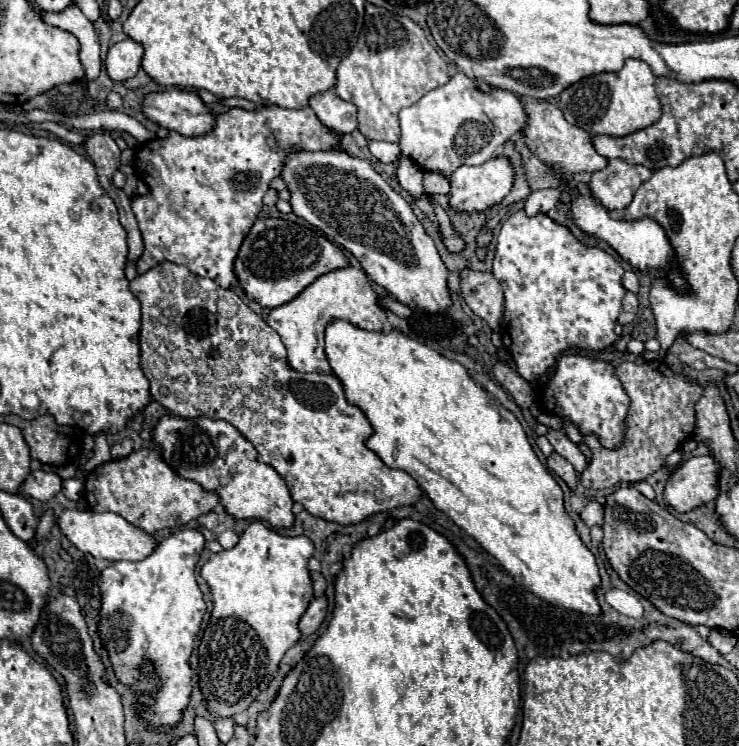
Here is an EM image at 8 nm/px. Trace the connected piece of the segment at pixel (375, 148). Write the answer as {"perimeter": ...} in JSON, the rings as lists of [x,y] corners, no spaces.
{"perimeter":[[[370,142],[370,152],[382,164],[392,164],[400,158],[400,146],[396,142]]]}

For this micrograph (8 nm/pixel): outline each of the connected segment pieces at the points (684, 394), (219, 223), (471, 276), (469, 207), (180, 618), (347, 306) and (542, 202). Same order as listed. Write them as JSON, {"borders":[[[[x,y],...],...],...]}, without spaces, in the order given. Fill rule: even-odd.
{"borders":[[[[650,360],[646,364],[620,362],[614,366],[616,376],[620,378],[628,398],[626,430],[620,448],[608,450],[600,446],[596,434],[584,434],[582,442],[590,448],[592,460],[588,468],[580,474],[580,484],[586,488],[612,488],[616,484],[634,484],[664,466],[664,460],[670,452],[678,450],[684,440],[694,432],[694,404],[702,396],[702,386],[694,380],[688,380],[684,374],[672,372],[662,360]]],[[[276,104],[260,110],[230,108],[214,116],[214,128],[204,136],[182,136],[170,132],[168,138],[154,138],[136,152],[136,164],[144,182],[150,188],[148,196],[132,198],[132,212],[138,220],[138,228],[144,240],[144,252],[138,258],[138,274],[168,260],[184,264],[192,274],[210,278],[222,288],[230,288],[236,280],[234,260],[242,246],[244,236],[256,222],[262,210],[262,198],[274,178],[280,176],[286,156],[290,152],[318,152],[318,150],[342,150],[340,138],[328,130],[314,114],[312,108],[288,110]]],[[[460,270],[460,288],[464,302],[474,314],[484,318],[492,330],[498,330],[504,312],[504,294],[500,282],[490,272]]],[[[490,158],[488,162],[480,164],[480,166],[460,166],[454,170],[454,174],[450,176],[450,206],[454,210],[466,210],[466,212],[474,212],[474,210],[486,210],[492,208],[494,204],[500,204],[504,200],[504,196],[512,190],[514,184],[514,166],[508,158]]],[[[182,528],[178,532],[174,532],[172,536],[168,536],[166,540],[162,540],[158,544],[158,548],[154,550],[154,554],[150,554],[148,558],[140,560],[140,562],[114,562],[112,566],[108,566],[104,572],[102,572],[102,578],[100,578],[100,590],[102,590],[102,610],[100,610],[100,636],[102,636],[102,642],[104,646],[108,648],[108,654],[110,654],[110,664],[116,672],[116,676],[120,678],[120,682],[124,684],[134,684],[140,676],[140,664],[144,660],[144,656],[148,656],[154,664],[156,664],[156,670],[160,672],[160,688],[156,690],[156,696],[150,698],[150,696],[144,696],[146,704],[150,706],[146,712],[144,712],[144,720],[148,720],[150,726],[176,726],[180,722],[180,716],[182,716],[182,710],[186,708],[188,700],[190,700],[190,692],[192,692],[192,686],[190,686],[190,678],[192,678],[192,670],[188,666],[188,658],[192,654],[192,646],[194,646],[194,638],[198,636],[200,632],[200,624],[202,624],[202,616],[206,612],[206,604],[202,600],[202,592],[198,588],[198,582],[196,582],[196,562],[200,560],[200,554],[204,550],[204,544],[206,544],[206,538],[204,534],[198,530],[198,528]]],[[[348,266],[320,276],[294,300],[274,308],[268,314],[266,324],[280,334],[286,346],[288,366],[292,366],[292,370],[332,374],[332,368],[328,366],[328,358],[324,352],[324,330],[332,320],[346,320],[370,332],[380,332],[384,328],[387,322],[387,310],[378,302],[378,292],[370,286],[362,270]]],[[[546,188],[546,190],[538,190],[532,192],[526,202],[524,202],[524,210],[528,216],[534,216],[538,212],[548,212],[552,210],[556,204],[560,202],[560,190],[558,188]]]]}

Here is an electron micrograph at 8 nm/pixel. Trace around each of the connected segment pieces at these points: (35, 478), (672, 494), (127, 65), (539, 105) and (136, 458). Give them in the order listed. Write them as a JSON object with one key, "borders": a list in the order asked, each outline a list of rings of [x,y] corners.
{"borders":[[[[36,470],[30,474],[30,478],[22,484],[20,494],[24,496],[24,492],[36,500],[50,500],[54,498],[58,492],[62,490],[62,478],[56,472],[44,472],[44,470]]],[[[698,456],[698,458],[690,458],[686,462],[680,462],[670,478],[666,480],[666,486],[664,486],[664,502],[668,508],[684,514],[684,512],[690,512],[702,504],[710,504],[716,500],[718,496],[718,472],[720,472],[720,466],[718,462],[712,458],[712,456]]],[[[126,38],[114,46],[110,46],[108,56],[106,56],[106,68],[108,76],[114,82],[124,82],[132,78],[140,70],[140,62],[144,56],[144,48],[140,42]]],[[[522,98],[522,100],[524,100],[524,108],[528,112],[528,124],[524,126],[526,144],[542,162],[546,162],[554,168],[560,168],[564,172],[570,172],[570,174],[596,172],[596,170],[604,170],[604,166],[608,166],[608,160],[594,150],[592,136],[588,132],[584,132],[582,128],[568,124],[562,116],[562,110],[556,104],[550,104],[546,100],[542,100],[542,102],[532,102],[526,98]]],[[[150,448],[134,450],[128,458],[110,460],[92,470],[84,482],[84,498],[94,512],[116,512],[148,534],[162,528],[182,528],[218,504],[216,492],[204,490],[194,480],[180,478],[176,470],[160,458],[160,450]]]]}

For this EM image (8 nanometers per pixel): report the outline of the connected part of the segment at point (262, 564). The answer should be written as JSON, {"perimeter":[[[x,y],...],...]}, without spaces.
{"perimeter":[[[252,522],[234,548],[212,554],[202,566],[200,576],[210,586],[214,610],[198,646],[198,686],[212,716],[234,718],[236,714],[248,710],[248,706],[260,696],[260,684],[266,680],[266,676],[278,670],[284,654],[300,640],[298,620],[314,596],[308,570],[308,558],[312,554],[314,546],[308,538],[280,536],[262,522]]]}

